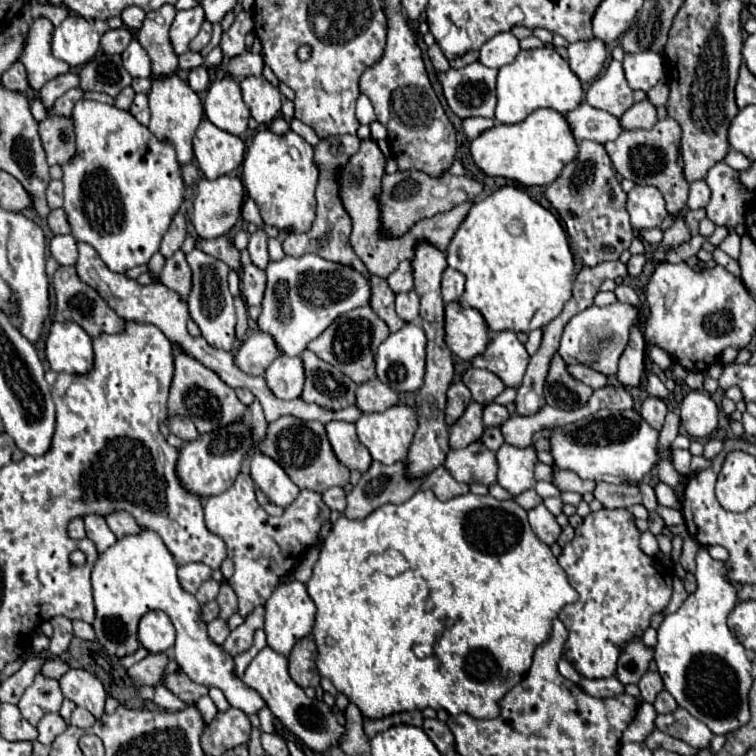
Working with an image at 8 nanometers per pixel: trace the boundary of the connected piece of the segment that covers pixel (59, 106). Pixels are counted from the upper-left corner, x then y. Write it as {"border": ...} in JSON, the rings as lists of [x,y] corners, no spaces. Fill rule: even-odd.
{"border":[[[78,86],[76,90],[68,90],[64,96],[60,96],[54,104],[54,108],[50,110],[52,116],[70,116],[72,114],[72,106],[84,98],[84,90]]]}

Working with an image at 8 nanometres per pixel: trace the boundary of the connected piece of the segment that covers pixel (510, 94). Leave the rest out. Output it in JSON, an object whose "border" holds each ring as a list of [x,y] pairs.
{"border":[[[552,46],[520,50],[512,64],[498,70],[496,100],[496,120],[500,124],[518,124],[538,108],[552,108],[560,114],[578,108],[582,102],[582,84]]]}

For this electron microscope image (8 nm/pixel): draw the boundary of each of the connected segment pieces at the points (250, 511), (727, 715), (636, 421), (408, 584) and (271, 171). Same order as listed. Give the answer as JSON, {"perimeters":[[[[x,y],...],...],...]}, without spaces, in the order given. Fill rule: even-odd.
{"perimeters":[[[[244,470],[228,490],[206,498],[204,512],[208,530],[224,538],[228,546],[228,558],[234,560],[236,570],[228,584],[238,594],[238,612],[242,616],[248,616],[256,606],[262,606],[270,598],[272,590],[280,582],[280,576],[286,576],[294,570],[300,554],[304,556],[314,544],[324,518],[330,518],[330,510],[322,502],[322,496],[310,490],[302,490],[300,496],[284,510],[284,516],[274,518],[266,514],[266,510],[258,504],[254,486],[248,478],[248,472]]],[[[704,546],[696,554],[698,590],[690,594],[682,606],[664,618],[658,628],[658,642],[654,646],[654,660],[664,688],[674,696],[680,708],[702,720],[712,734],[732,734],[750,720],[748,692],[752,686],[752,664],[744,646],[734,638],[726,626],[726,618],[736,606],[736,588],[724,578],[726,566],[710,558]],[[692,664],[694,664],[694,694],[692,694]]],[[[602,410],[602,432],[598,416],[588,416],[576,424],[554,428],[554,434],[550,436],[550,454],[554,456],[554,464],[558,468],[572,470],[584,480],[638,484],[662,460],[658,450],[658,436],[660,432],[654,430],[634,410]]],[[[430,490],[416,492],[402,504],[384,504],[364,520],[350,520],[346,516],[340,516],[322,544],[320,558],[306,588],[318,608],[314,626],[314,640],[318,640],[318,672],[328,678],[338,692],[346,694],[366,718],[384,718],[404,710],[424,710],[428,706],[434,710],[444,708],[448,714],[466,712],[474,718],[498,716],[498,702],[528,672],[536,646],[542,644],[552,632],[552,620],[566,604],[578,600],[578,592],[570,586],[566,572],[560,568],[552,550],[530,530],[526,510],[518,506],[516,500],[496,500],[488,494],[478,496],[468,492],[440,502]]],[[[270,128],[258,130],[258,134],[254,136],[254,140],[246,152],[246,158],[242,162],[242,180],[244,180],[248,196],[260,208],[264,224],[274,226],[278,230],[290,230],[296,234],[310,230],[310,226],[314,222],[314,214],[316,214],[314,190],[318,184],[318,168],[314,164],[314,148],[304,138],[300,138],[296,132],[290,130],[282,136],[278,136]]]]}

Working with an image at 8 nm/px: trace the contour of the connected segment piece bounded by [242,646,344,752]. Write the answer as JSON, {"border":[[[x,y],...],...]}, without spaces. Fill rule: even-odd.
{"border":[[[264,646],[254,660],[248,664],[248,668],[244,670],[242,680],[254,688],[270,706],[272,714],[290,730],[294,732],[306,746],[310,746],[314,752],[324,752],[328,750],[332,744],[336,744],[340,740],[340,736],[344,734],[344,726],[338,724],[336,714],[330,708],[320,708],[318,700],[310,700],[304,690],[300,686],[296,686],[296,682],[290,678],[288,674],[288,658],[282,654],[276,654],[270,646]]]}

